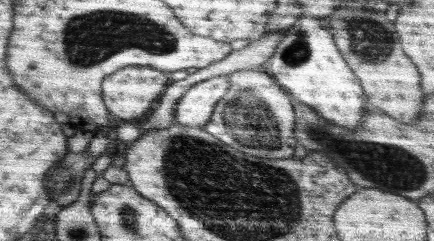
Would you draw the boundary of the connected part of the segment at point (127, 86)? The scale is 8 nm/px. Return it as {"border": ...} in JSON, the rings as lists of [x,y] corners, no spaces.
{"border":[[[124,67],[120,71],[108,75],[108,79],[102,81],[101,90],[108,111],[118,118],[118,121],[132,123],[153,108],[152,101],[155,105],[158,97],[163,94],[170,82],[169,73],[156,71],[152,67]]]}

